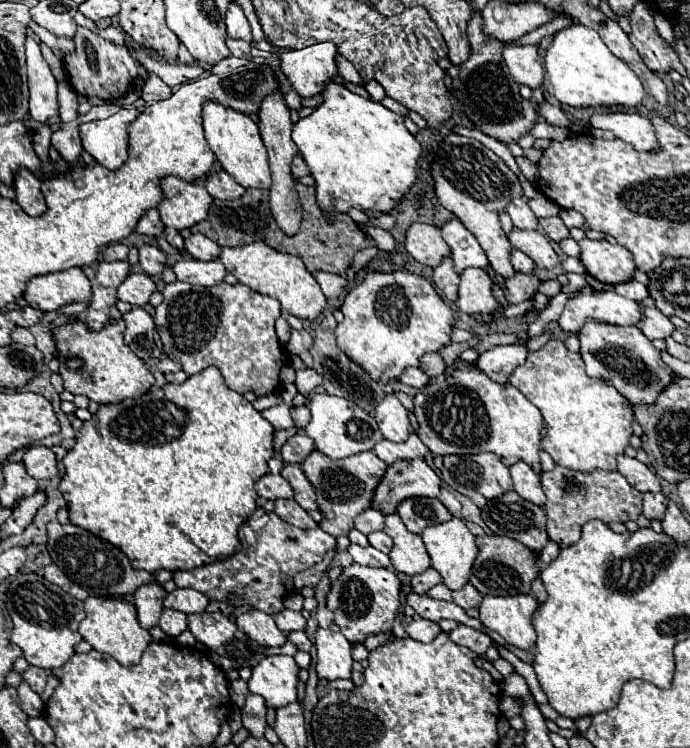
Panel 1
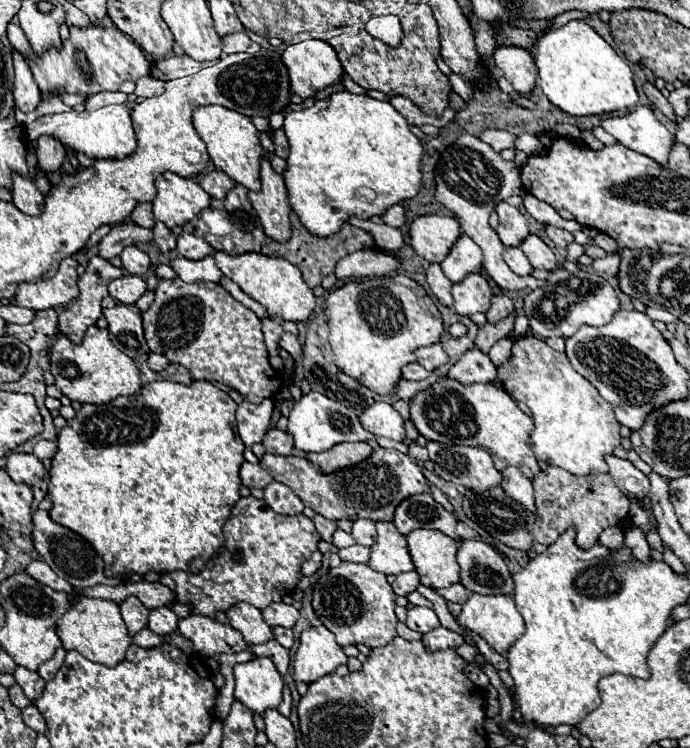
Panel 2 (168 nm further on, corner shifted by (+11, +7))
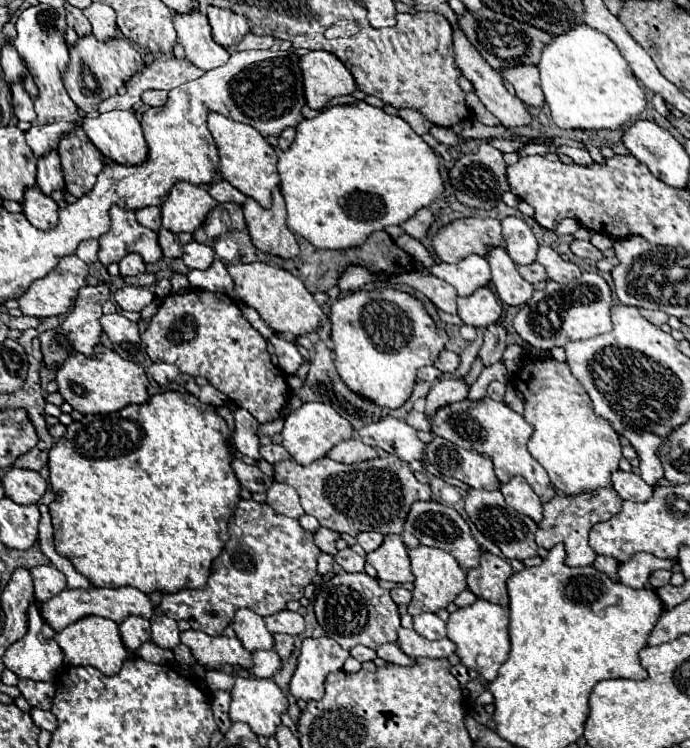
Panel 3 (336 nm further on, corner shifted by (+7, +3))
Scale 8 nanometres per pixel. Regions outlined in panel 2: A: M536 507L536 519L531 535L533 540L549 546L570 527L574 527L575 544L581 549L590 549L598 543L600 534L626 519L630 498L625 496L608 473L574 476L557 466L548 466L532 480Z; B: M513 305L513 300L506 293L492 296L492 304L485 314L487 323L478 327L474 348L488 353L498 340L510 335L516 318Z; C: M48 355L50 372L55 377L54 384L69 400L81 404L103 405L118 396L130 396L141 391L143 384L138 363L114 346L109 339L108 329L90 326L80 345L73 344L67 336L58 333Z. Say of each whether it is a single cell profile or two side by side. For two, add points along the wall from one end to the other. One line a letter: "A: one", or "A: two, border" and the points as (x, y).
A: one
B: two, border (514, 313), (494, 324), (487, 323)
C: one

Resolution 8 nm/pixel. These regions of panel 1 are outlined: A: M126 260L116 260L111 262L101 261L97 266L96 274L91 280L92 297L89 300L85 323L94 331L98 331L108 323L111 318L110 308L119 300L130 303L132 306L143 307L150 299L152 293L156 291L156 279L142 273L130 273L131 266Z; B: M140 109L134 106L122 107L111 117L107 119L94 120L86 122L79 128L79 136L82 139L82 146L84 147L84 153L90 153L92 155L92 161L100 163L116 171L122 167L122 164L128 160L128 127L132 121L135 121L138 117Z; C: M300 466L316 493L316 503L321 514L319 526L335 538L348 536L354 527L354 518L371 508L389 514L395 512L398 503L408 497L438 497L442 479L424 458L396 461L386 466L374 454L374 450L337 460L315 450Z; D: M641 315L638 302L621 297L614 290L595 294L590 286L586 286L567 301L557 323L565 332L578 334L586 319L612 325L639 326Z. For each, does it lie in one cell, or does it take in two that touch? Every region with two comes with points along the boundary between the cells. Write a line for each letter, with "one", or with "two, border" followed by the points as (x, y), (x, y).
A: two, border (129, 272), (117, 286), (116, 297), (118, 300)
B: one
C: two, border (387, 466), (385, 473), (375, 488), (371, 501), (372, 507)
D: one

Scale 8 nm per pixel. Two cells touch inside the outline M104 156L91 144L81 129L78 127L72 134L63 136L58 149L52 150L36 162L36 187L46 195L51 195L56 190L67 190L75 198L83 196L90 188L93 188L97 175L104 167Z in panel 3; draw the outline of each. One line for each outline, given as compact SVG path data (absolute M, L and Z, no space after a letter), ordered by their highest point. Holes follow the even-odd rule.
M81 127L61 138L58 151L65 190L79 198L93 188L97 175L103 170L105 157L91 144Z
M58 149L52 150L36 162L36 187L46 195L51 195L53 191L66 189L65 179L63 179L61 157Z

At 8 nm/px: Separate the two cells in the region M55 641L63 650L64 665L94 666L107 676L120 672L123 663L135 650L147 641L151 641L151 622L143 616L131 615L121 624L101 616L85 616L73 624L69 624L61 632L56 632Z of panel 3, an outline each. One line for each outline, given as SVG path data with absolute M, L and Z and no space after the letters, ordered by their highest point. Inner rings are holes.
M85 616L69 624L61 632L56 632L54 638L63 650L65 666L91 665L103 674L111 676L119 673L123 663L130 657L130 652L121 639L117 622L101 616Z
M131 615L125 618L119 626L123 644L134 655L135 650L147 641L151 641L151 622L143 616Z

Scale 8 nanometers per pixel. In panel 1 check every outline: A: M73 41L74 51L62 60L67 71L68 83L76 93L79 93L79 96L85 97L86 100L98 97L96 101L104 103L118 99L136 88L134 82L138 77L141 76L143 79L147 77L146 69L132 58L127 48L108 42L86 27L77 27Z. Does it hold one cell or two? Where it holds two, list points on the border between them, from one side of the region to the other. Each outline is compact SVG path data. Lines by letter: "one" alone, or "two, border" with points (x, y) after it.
A: one

